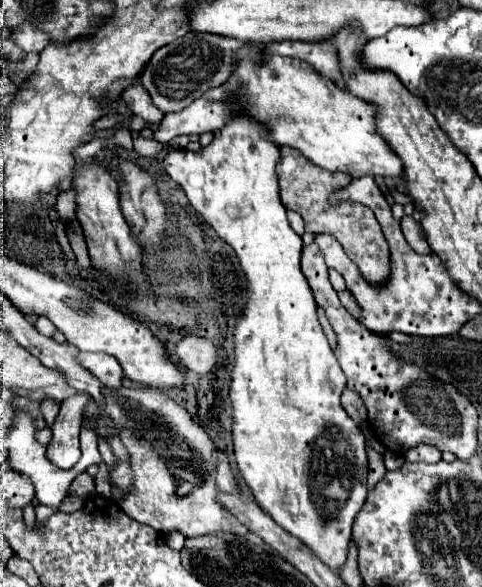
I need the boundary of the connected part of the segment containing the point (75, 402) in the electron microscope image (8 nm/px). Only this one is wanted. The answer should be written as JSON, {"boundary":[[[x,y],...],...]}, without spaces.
{"boundary":[[[77,392],[61,402],[61,412],[51,426],[53,440],[47,446],[49,460],[59,468],[67,470],[81,458],[79,430],[83,424],[83,412],[87,402],[91,402],[91,396],[87,392]]]}

